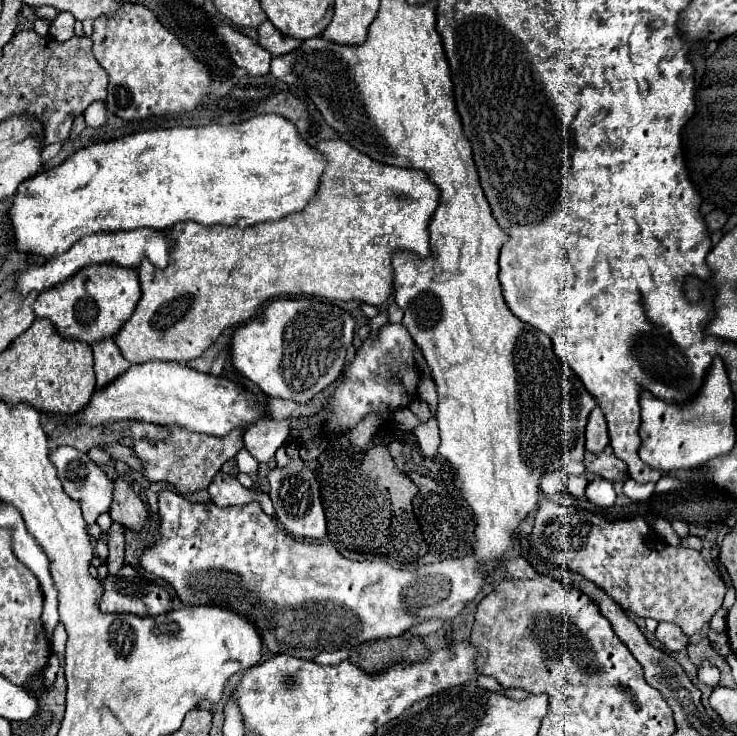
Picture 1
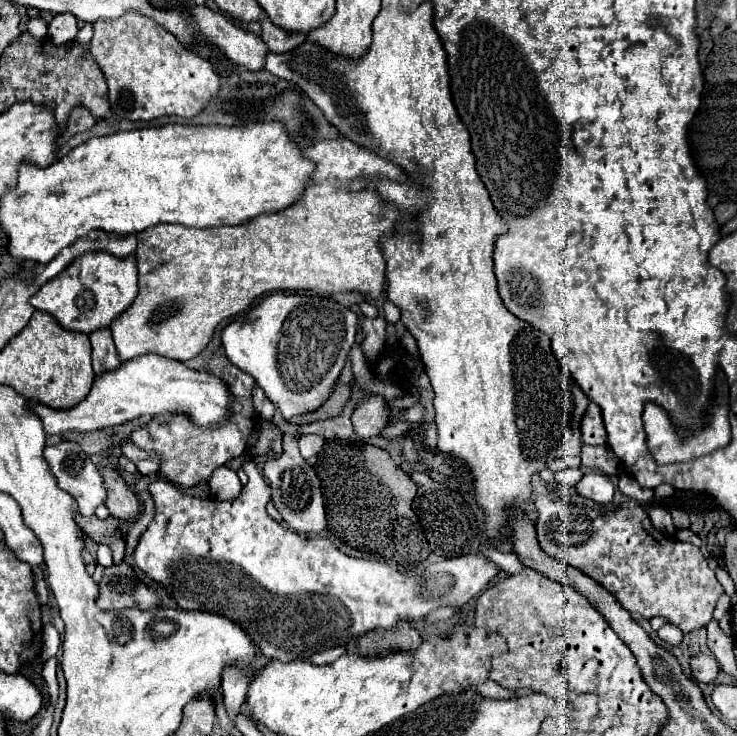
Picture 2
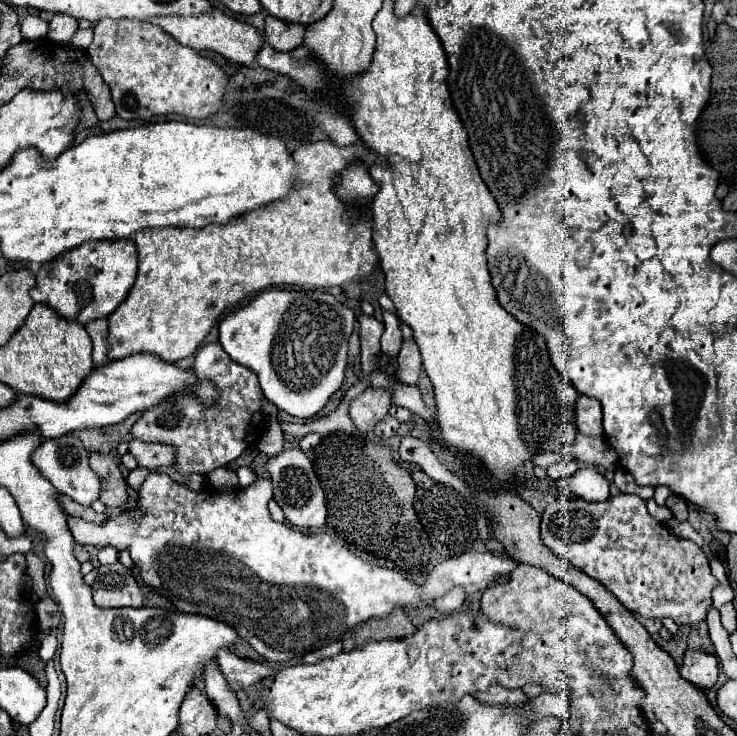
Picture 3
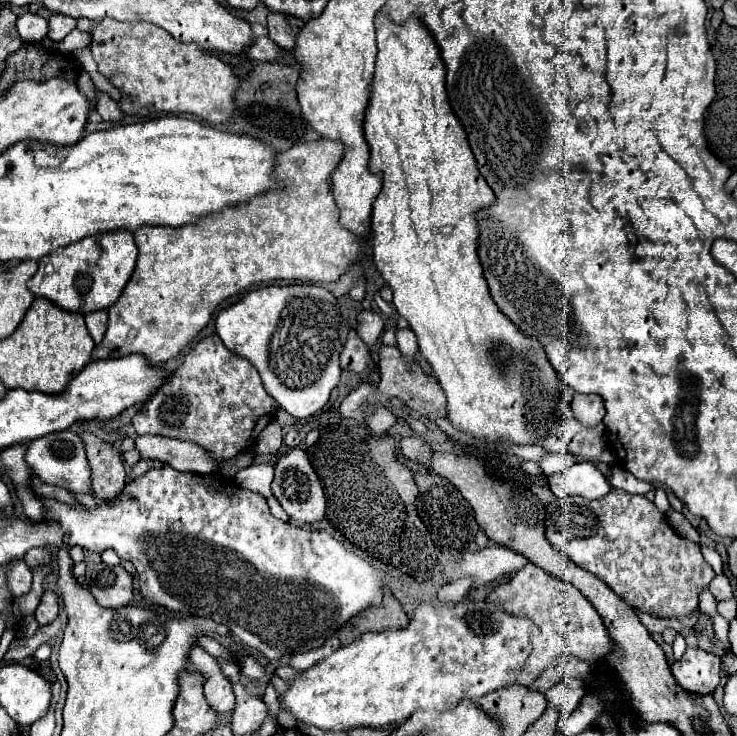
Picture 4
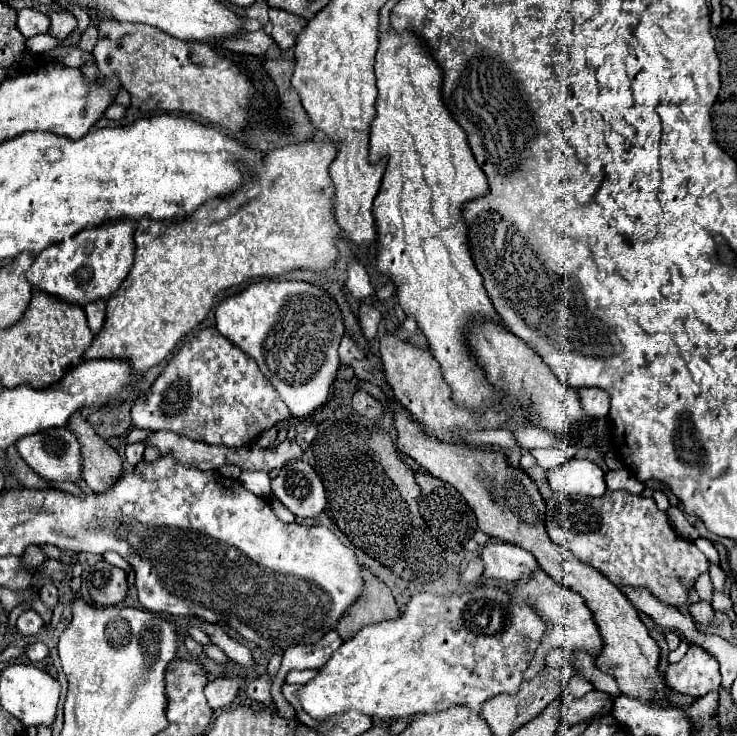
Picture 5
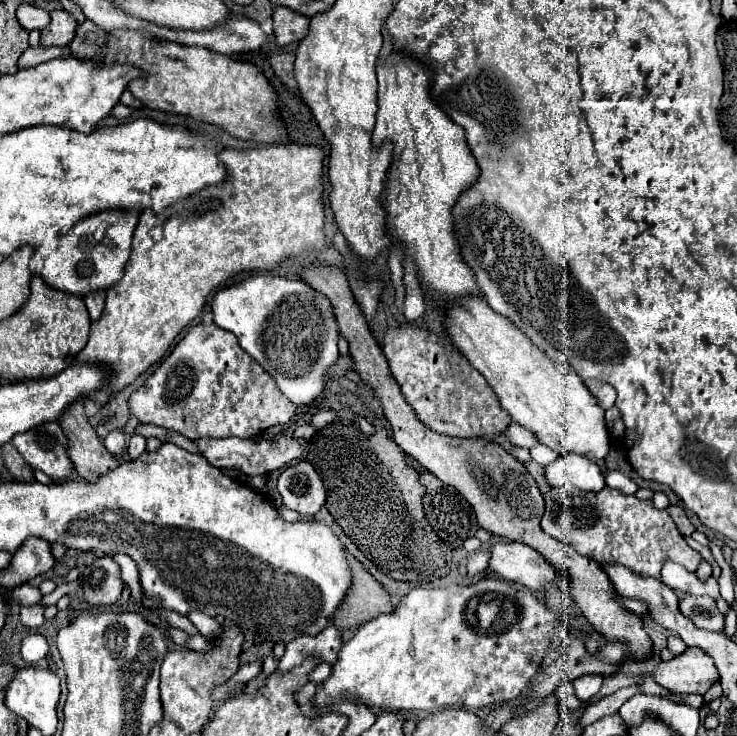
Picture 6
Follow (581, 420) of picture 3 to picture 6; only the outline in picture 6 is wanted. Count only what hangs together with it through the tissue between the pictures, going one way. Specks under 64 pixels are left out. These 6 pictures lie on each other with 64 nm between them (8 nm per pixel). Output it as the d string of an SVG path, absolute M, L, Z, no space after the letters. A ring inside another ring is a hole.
M588 380L586 388L590 390L590 394L594 394L594 398L598 400L598 404L604 410L612 408L612 404L616 400L616 394L614 394L614 388L610 388L610 384L604 384L604 382L598 382L598 380Z

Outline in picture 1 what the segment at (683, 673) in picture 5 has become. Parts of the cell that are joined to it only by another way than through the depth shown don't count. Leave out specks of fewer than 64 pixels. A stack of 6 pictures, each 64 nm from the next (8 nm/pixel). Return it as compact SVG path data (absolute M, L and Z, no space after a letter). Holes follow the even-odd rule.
M704 660L702 666L698 668L698 680L700 680L702 684L716 686L718 680L720 680L720 670L718 670L714 664L710 664L708 660Z

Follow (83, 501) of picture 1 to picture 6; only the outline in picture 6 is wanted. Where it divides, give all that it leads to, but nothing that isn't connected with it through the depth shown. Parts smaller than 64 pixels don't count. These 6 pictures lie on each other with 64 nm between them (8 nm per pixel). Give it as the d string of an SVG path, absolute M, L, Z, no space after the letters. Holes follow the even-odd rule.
M42 424L38 430L14 436L12 444L32 468L44 472L52 480L70 480L74 464L68 456L70 444L60 424Z

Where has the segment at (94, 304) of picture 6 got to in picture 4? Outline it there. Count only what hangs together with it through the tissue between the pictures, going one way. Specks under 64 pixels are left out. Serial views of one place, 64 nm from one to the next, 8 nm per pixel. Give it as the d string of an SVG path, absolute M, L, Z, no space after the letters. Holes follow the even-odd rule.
M92 312L88 314L86 318L86 326L88 326L88 332L94 340L94 344L102 344L102 338L106 334L106 322L108 322L108 314L106 312Z

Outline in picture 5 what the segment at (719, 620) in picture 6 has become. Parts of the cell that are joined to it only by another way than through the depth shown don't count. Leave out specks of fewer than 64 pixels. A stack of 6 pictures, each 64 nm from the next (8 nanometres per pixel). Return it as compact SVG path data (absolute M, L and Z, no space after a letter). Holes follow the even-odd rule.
M708 602L690 604L690 612L692 612L694 620L700 622L700 624L708 624L708 622L714 620L714 610L712 610L712 606Z

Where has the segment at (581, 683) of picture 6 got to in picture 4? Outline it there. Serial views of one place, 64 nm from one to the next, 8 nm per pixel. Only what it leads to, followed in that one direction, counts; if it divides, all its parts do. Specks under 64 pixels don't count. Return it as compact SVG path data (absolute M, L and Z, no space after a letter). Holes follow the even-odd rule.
M572 678L556 684L554 688L550 688L546 692L548 706L556 706L559 711L566 710L566 716L578 706L582 696L584 696L584 686L578 684L576 680L572 680Z

